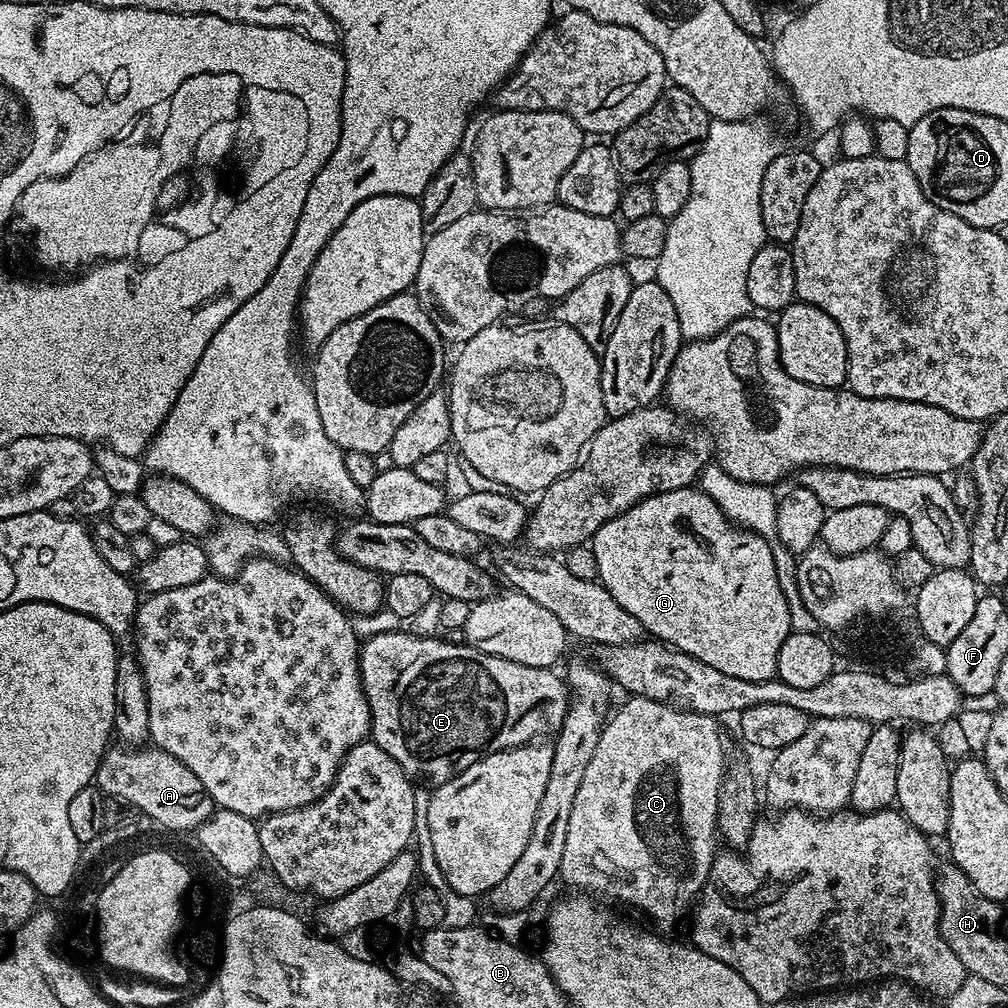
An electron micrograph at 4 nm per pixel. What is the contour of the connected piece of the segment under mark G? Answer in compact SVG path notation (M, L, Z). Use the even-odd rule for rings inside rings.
M689 486L669 492L659 492L657 496L638 502L630 510L610 518L610 522L603 524L592 536L590 547L594 558L598 558L599 583L604 585L610 598L614 598L618 606L622 606L622 610L634 614L634 618L642 622L644 631L649 637L693 656L698 662L714 666L715 670L730 674L733 678L763 681L771 680L776 676L778 650L782 650L782 642L786 642L789 632L792 631L792 623L790 622L790 606L786 606L786 594L782 594L782 586L778 586L776 559L772 554L773 545L765 537L751 532L749 528L741 528L739 524L732 523L728 515L716 505L712 498L700 491L699 487Z

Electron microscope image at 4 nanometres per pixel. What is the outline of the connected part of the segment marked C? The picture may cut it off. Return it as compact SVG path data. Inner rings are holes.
M629 695L626 700L628 701L617 712L615 709L607 717L604 729L601 730L598 738L598 747L594 749L590 762L586 762L586 774L582 774L578 794L574 794L574 806L570 809L570 822L566 825L566 848L562 850L559 879L565 880L572 888L581 888L584 891L581 893L591 894L596 898L609 896L610 899L617 900L620 904L629 904L630 907L645 912L656 924L672 924L684 911L685 915L693 907L694 901L704 891L712 863L716 861L718 855L716 819L718 818L720 787L726 771L724 736L720 733L719 724L721 721L715 716L689 711L672 702L664 703L636 695Z

